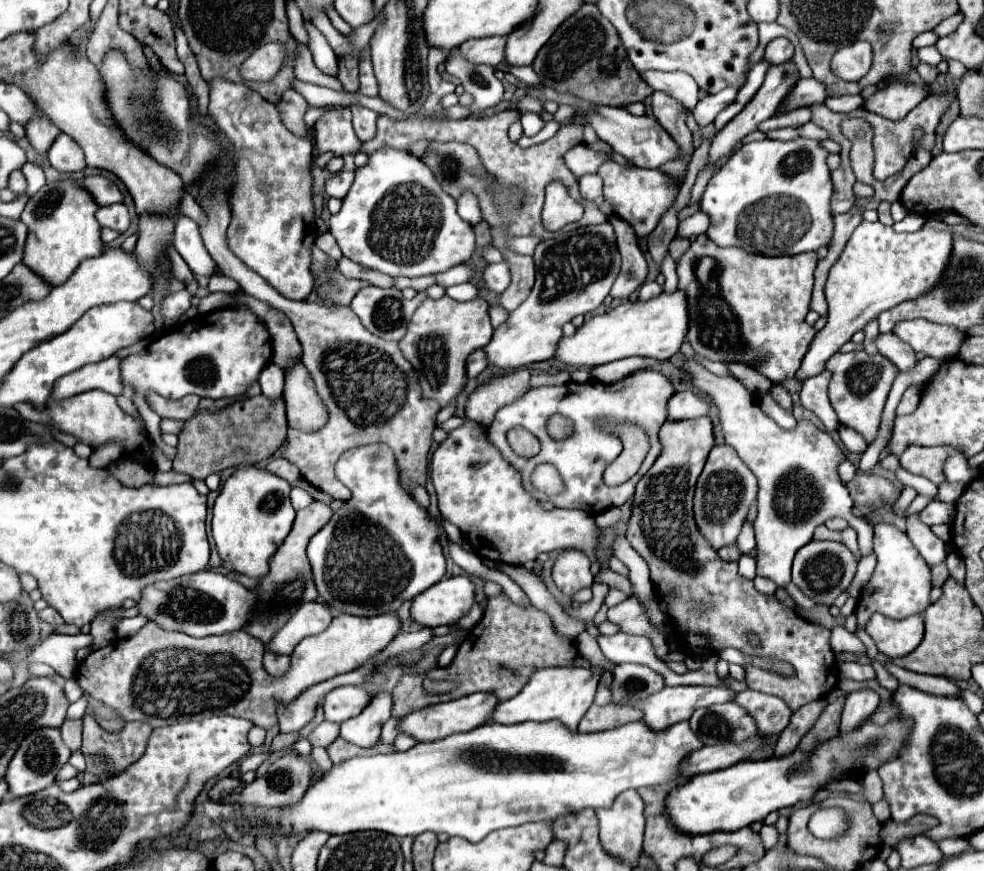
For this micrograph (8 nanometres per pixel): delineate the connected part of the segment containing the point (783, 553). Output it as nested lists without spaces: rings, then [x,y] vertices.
[[[682,355],[680,361],[692,387],[714,401],[726,443],[738,451],[740,459],[758,479],[758,517],[754,521],[758,549],[756,575],[774,581],[778,587],[786,587],[796,551],[812,539],[814,527],[830,517],[844,517],[858,533],[862,555],[868,555],[872,551],[874,529],[868,521],[852,515],[854,503],[836,473],[836,465],[844,459],[844,453],[832,437],[810,421],[798,421],[794,431],[784,431],[762,413],[758,403],[752,403],[752,393],[738,379],[718,377],[688,355]]]

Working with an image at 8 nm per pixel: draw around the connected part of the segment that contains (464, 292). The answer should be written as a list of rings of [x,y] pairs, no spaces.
[[[460,283],[460,285],[452,285],[446,289],[448,297],[456,299],[456,301],[472,301],[476,297],[480,297],[480,289],[472,283]]]

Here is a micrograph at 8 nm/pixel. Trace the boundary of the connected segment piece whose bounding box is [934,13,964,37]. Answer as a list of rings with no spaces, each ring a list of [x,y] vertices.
[[[956,13],[956,15],[952,15],[952,17],[944,19],[944,21],[940,23],[940,27],[936,27],[936,29],[934,29],[934,33],[936,33],[938,37],[948,35],[948,33],[952,33],[952,31],[960,25],[960,21],[962,21],[962,19],[964,19],[964,15],[962,15],[962,13]]]

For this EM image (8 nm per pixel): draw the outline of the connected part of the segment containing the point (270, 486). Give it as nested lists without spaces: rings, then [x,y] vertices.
[[[238,467],[222,485],[212,515],[212,537],[224,561],[230,561],[236,573],[260,579],[268,573],[268,559],[282,545],[294,523],[290,503],[290,483],[264,467]]]

